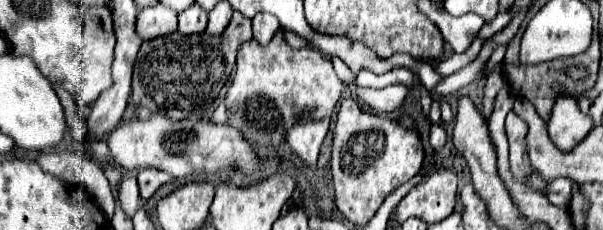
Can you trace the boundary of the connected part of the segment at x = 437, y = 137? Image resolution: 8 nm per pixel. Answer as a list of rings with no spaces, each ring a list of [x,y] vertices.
[[[431,124],[431,132],[429,132],[429,142],[433,148],[443,148],[447,140],[447,132],[441,124]]]

